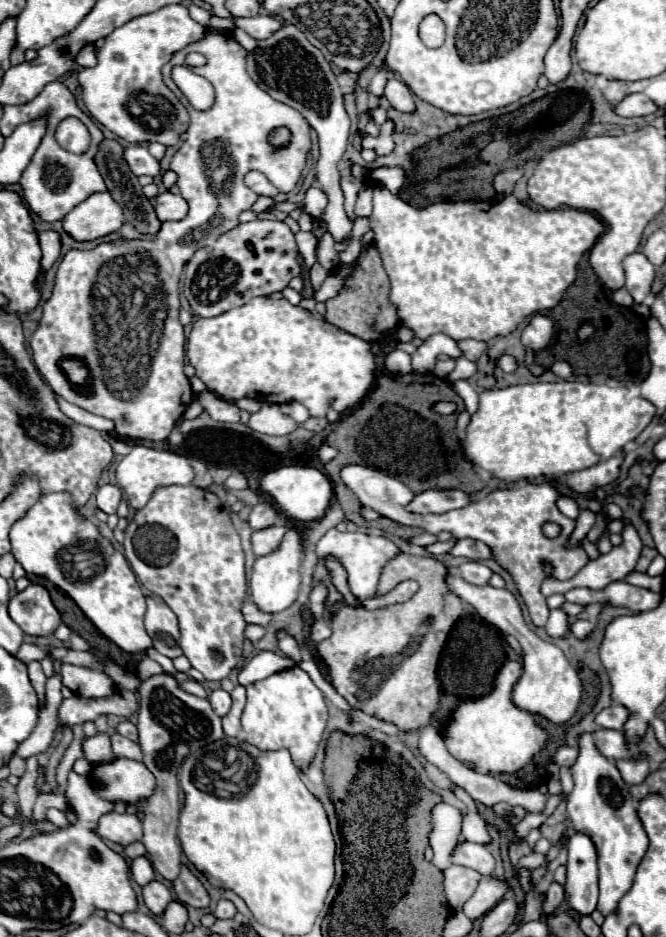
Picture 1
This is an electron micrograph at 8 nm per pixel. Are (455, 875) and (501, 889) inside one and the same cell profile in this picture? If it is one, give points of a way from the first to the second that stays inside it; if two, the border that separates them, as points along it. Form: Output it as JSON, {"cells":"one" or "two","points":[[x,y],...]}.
{"cells":"two","points":[[461,910],[462,906],[472,897],[472,894],[474,894],[475,889],[478,887],[478,884],[480,883],[481,877]]}

